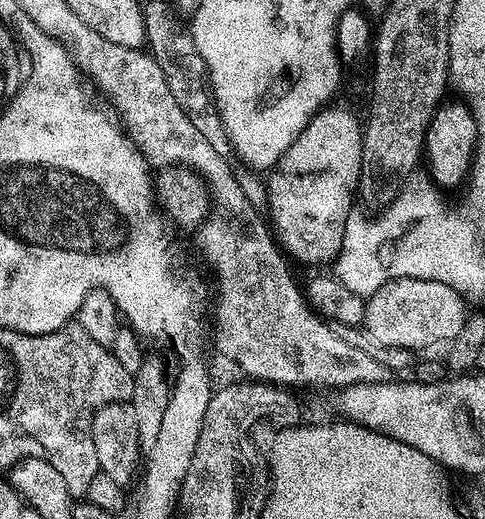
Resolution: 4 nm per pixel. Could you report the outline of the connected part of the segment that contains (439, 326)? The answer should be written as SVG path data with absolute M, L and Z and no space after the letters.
M390 278L384 286L380 286L380 290L376 290L376 294L368 297L366 314L371 321L378 320L378 332L382 335L379 337L384 338L384 343L388 346L423 350L422 348L430 348L441 340L454 341L456 334L460 334L468 315L466 303L460 293L452 290L452 286L444 286L444 282L432 282L424 278Z

